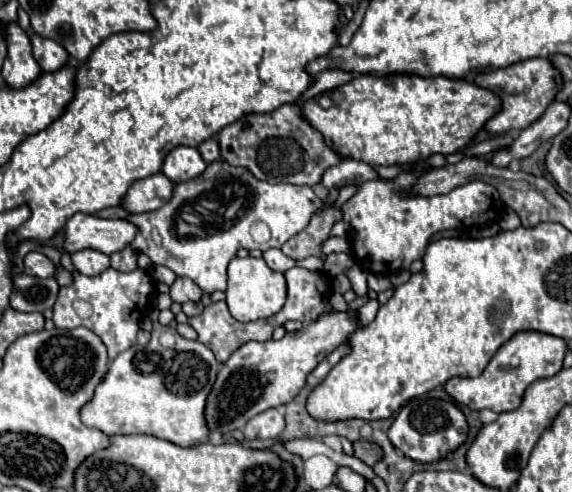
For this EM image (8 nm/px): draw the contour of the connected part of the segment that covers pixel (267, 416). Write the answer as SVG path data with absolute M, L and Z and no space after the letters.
M267 409L255 415L243 429L245 439L273 439L283 433L285 419L277 409Z

